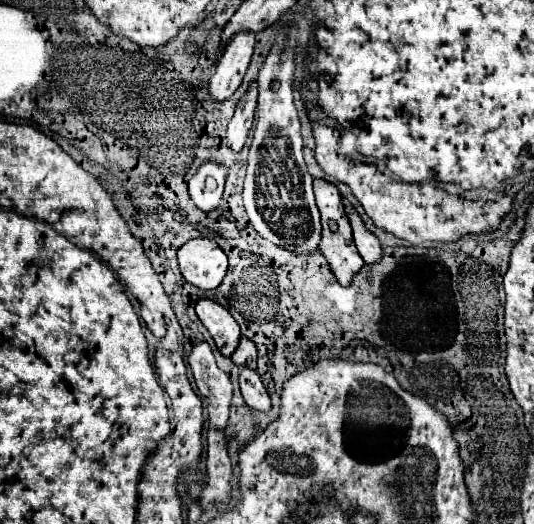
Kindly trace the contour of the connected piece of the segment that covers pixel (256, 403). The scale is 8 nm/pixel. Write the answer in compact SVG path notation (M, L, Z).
M250 369L240 371L240 391L250 409L262 411L262 413L270 411L270 397L256 371L250 371Z

